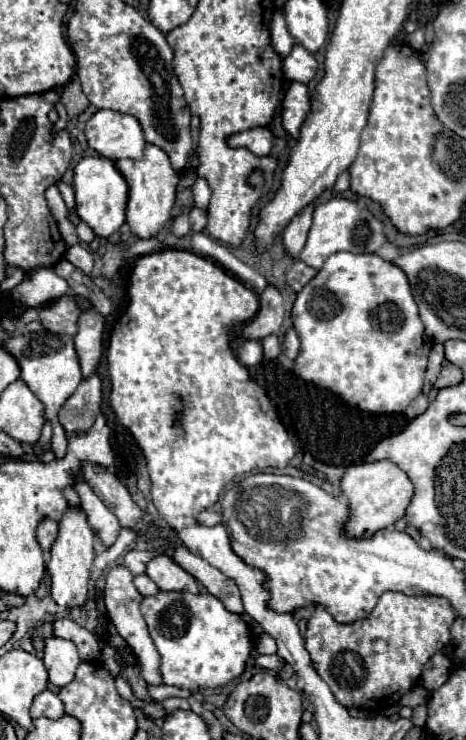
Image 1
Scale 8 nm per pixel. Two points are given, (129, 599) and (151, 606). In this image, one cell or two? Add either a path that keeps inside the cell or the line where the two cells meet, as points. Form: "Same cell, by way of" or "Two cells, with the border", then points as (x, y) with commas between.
Two cells, with the border (144, 597), (140, 605), (140, 611), (147, 623), (149, 634), (160, 656), (162, 683)

